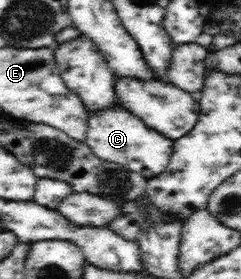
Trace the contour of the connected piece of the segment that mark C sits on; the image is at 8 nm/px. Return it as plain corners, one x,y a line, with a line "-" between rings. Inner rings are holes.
108,106
105,110
90,112
85,142
92,152
104,161
125,166
129,171
152,179
166,172
172,157
173,141
148,127
142,119
120,106

